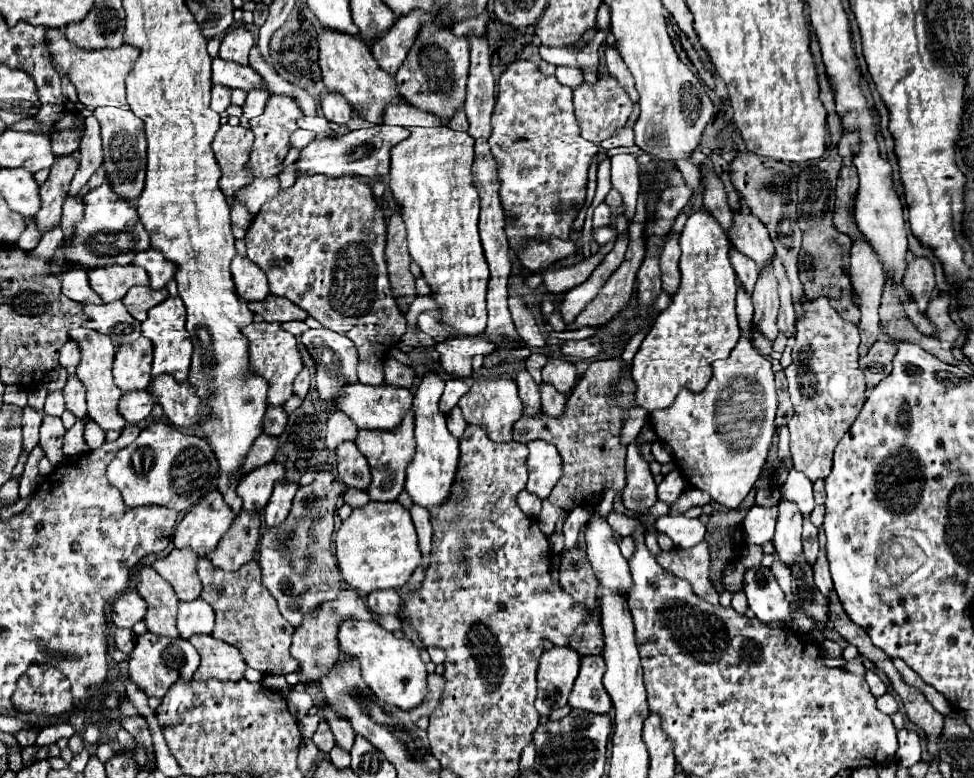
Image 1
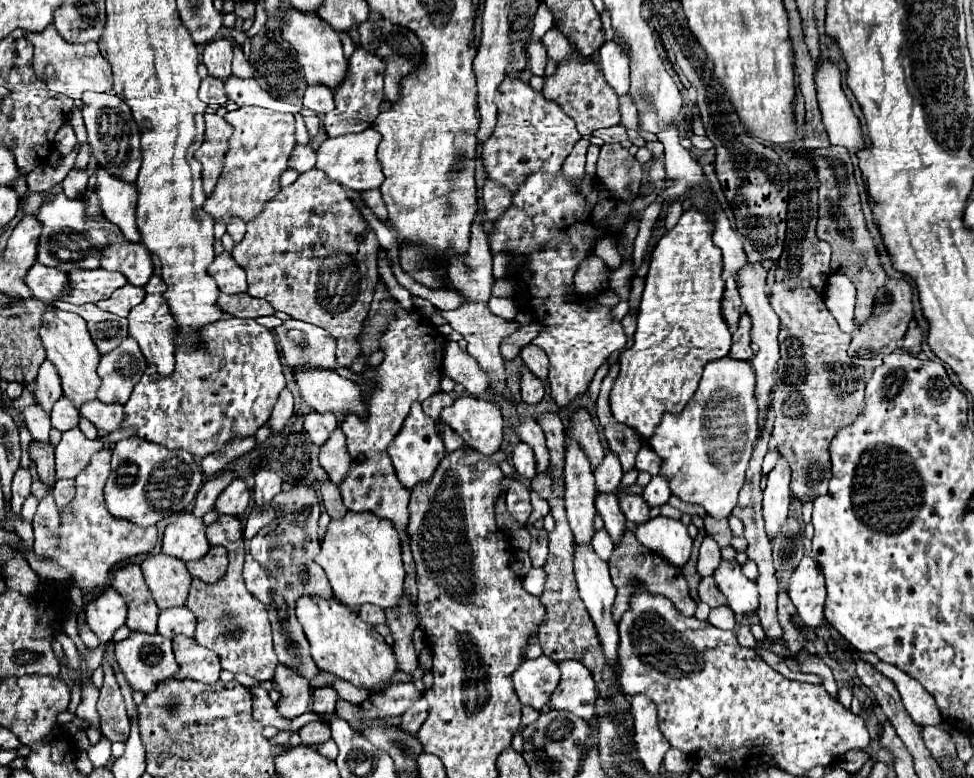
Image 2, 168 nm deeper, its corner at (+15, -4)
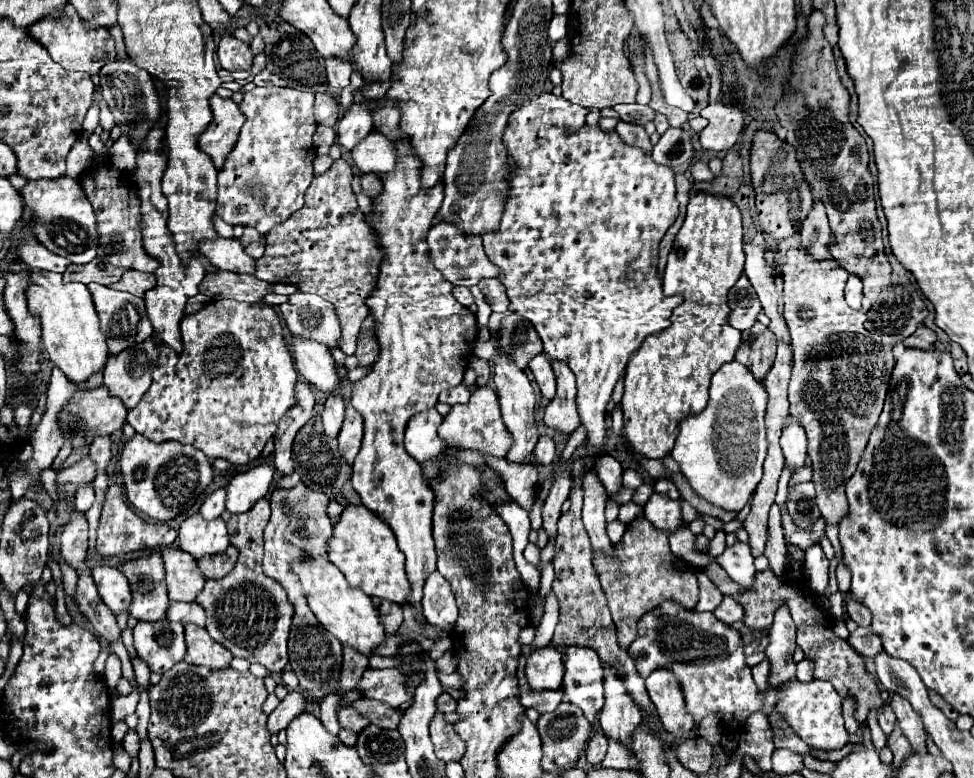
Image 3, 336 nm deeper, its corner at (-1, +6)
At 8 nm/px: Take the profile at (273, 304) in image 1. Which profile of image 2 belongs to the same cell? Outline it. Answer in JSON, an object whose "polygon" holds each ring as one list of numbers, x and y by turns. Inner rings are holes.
{"polygon":[[222,293,216,303,222,311,226,311,232,317,256,319,260,315,272,315,274,313,274,309,264,299,250,297,248,293,244,293,244,295,224,295]]}

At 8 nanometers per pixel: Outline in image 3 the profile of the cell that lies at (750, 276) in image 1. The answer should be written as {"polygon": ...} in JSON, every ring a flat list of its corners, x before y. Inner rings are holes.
{"polygon":[[740,277,736,281,736,285,730,289,730,295,728,295,728,305,732,309,730,313,730,325,736,327,738,331,746,331,754,325,758,313,762,311,762,305,760,305,760,299,756,297,748,277]]}

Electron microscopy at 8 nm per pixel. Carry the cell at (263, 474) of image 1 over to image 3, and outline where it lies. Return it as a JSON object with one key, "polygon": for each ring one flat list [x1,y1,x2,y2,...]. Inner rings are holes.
{"polygon":[[258,465,250,471,232,477,232,481,226,487,228,491,226,509,230,513,244,513,252,509,252,505,260,497,266,497,272,477,274,477,274,469,270,465]]}

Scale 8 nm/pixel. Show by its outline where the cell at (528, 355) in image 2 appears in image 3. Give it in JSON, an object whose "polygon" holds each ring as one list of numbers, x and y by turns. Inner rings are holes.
{"polygon":[[552,361,552,369,558,379,556,397,548,403,544,413,544,423,562,433,572,433,580,425,580,417,576,413,576,379,564,361]]}

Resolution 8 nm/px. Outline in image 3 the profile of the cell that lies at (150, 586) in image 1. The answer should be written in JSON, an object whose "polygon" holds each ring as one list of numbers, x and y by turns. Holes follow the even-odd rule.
{"polygon":[[150,553,146,557,120,563,118,569,130,581,130,589,132,589,132,597,134,597,134,601,130,605,130,615,136,617,138,621,160,621,160,619,166,619,166,611,168,611,170,599,168,599,166,581,164,581,162,555,160,553]]}

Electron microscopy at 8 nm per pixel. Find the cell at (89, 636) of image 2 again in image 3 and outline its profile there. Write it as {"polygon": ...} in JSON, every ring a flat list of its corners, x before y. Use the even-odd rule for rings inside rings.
{"polygon":[[108,655,108,659,106,659,106,671,104,671,106,685,108,687,116,687,116,683,118,683,120,677,122,677,122,673,120,673,120,659,116,655]]}

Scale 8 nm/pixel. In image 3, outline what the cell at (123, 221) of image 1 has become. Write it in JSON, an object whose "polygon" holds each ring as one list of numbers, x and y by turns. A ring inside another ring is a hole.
{"polygon":[[58,177,28,181,22,191,26,205,24,221,32,221,34,235,44,247,56,255,66,257,70,263,90,263,98,255,100,235,96,227,96,213,78,179]]}

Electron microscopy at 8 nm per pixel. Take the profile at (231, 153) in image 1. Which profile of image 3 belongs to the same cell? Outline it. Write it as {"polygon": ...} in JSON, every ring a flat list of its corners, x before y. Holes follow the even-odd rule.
{"polygon":[[218,95,212,97,210,107,214,121,212,125,208,125,206,133,198,137,198,147,208,153,216,169,220,169,238,141,240,129,244,125,244,115,232,99,222,99]]}

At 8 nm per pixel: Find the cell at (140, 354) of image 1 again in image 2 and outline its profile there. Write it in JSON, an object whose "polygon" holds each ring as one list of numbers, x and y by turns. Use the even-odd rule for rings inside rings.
{"polygon":[[126,337,112,353,102,355,98,363,98,375,102,385,96,397,104,403,124,405,130,399,134,385,140,381,146,369,146,359,132,337]]}

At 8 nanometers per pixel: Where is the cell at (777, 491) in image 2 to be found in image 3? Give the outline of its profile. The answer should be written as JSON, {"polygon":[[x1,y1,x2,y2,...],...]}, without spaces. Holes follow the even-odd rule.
{"polygon":[[790,419,788,425,784,427,784,433,782,433,782,439,780,439,780,445,782,445,782,451,784,451,784,459,786,459,786,467,790,471,798,471,800,467,806,465,806,433,804,429,800,427,800,423,796,419]]}

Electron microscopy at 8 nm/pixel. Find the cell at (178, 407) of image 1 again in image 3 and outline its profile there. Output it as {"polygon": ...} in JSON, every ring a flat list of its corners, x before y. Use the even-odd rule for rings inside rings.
{"polygon":[[232,299,210,301,200,311,182,319,182,341,184,349,176,355,174,365,168,365,168,359,158,359,150,389,128,413,126,421,136,433,142,433,156,443,180,441,182,445,200,449,210,459,222,457,232,465,246,465,262,453,266,441,278,429,278,419,296,399,294,385,298,373,284,341,278,313,266,303,248,305]]}

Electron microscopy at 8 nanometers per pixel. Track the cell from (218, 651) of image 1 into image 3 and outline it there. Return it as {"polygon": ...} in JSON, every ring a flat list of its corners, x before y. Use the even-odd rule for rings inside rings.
{"polygon":[[186,625,186,645,188,653,184,657,186,663,192,665,204,665,208,669,226,669,230,667,232,653,216,643,204,627,198,625]]}

